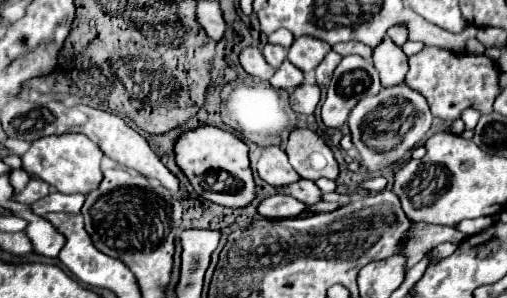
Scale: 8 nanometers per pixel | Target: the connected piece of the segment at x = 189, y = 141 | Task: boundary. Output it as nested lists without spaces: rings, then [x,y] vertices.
[[[209,124],[191,128],[175,140],[175,164],[187,176],[195,192],[227,208],[243,208],[255,198],[255,182],[247,152],[247,144],[235,134]]]

